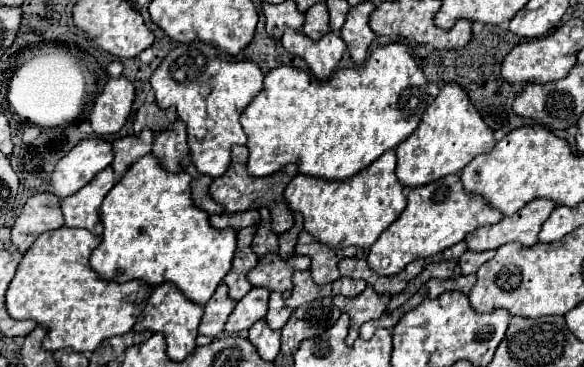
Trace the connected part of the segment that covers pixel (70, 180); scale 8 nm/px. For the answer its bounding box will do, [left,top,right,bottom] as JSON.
[52,139,114,199]

